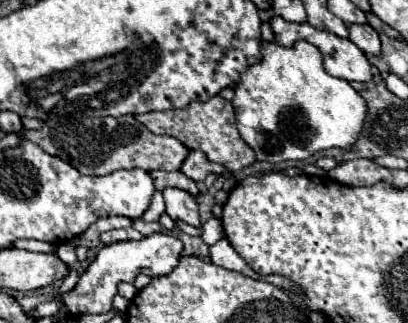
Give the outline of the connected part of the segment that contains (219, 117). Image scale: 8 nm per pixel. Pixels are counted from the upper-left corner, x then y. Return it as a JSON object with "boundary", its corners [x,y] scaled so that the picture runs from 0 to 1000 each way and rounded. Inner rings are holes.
{"boundary":[[[539,294],[520,300],[510,319],[471,319],[471,331],[456,337],[373,344],[353,356],[333,356],[333,368],[343,368],[382,418],[422,418],[441,430],[461,461],[500,467],[515,498],[549,511],[559,529],[588,529],[593,517],[618,511],[627,498],[618,461],[583,418],[574,331],[564,325],[564,313],[544,307]]]}

